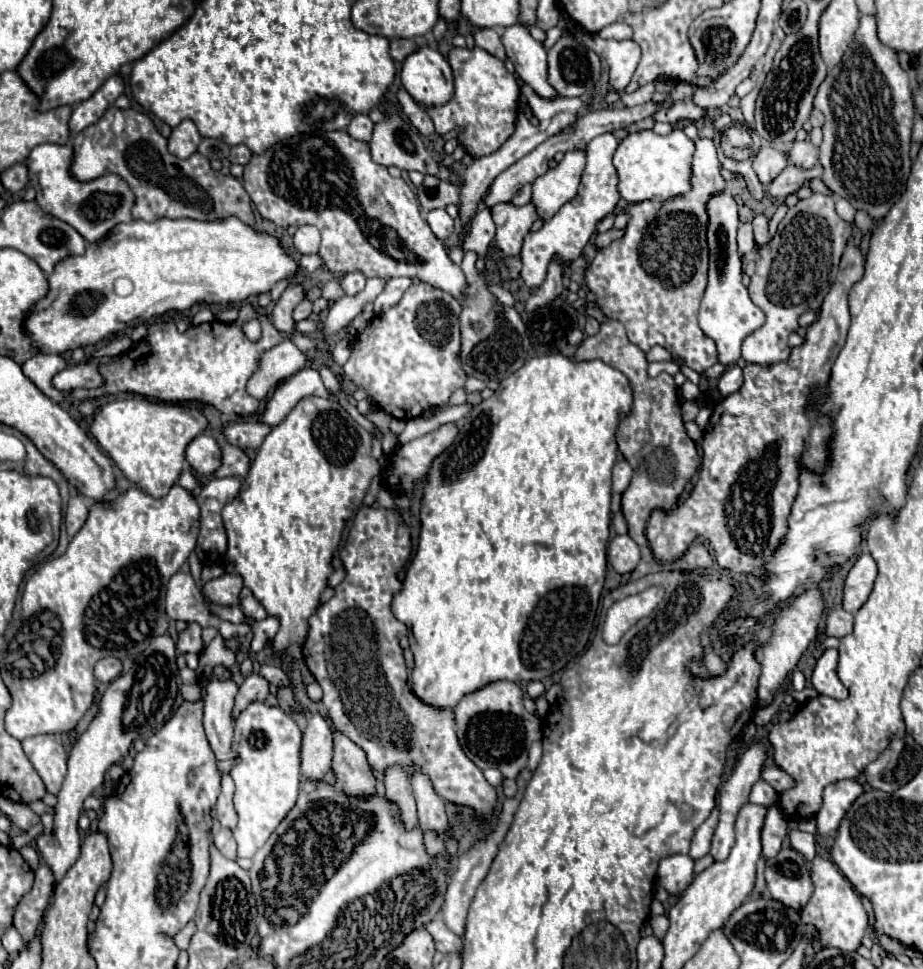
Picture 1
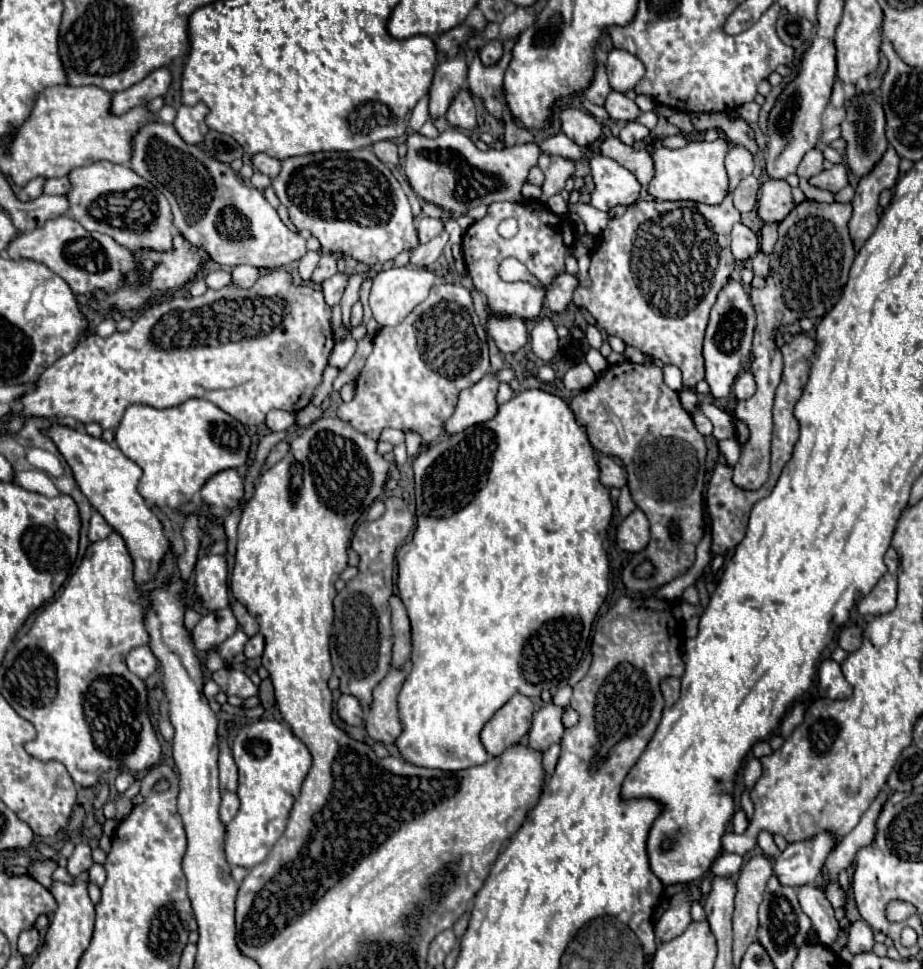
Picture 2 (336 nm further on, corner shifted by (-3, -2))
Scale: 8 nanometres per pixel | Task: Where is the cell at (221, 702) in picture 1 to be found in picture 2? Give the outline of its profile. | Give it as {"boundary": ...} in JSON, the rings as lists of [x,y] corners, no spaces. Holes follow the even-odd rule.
{"boundary":[[[239,628],[231,638],[227,638],[223,644],[217,646],[217,652],[219,652],[219,656],[225,660],[227,666],[233,666],[233,658],[235,658],[235,654],[243,652],[245,642],[247,642],[247,636],[245,636],[245,632]]]}

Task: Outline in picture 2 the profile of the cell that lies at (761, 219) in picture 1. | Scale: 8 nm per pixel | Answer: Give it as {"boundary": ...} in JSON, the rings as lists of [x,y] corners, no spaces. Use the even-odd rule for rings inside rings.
{"boundary":[[[761,250],[753,256],[753,272],[757,274],[757,276],[767,276],[769,274],[769,258],[767,258],[767,254],[763,254]]]}

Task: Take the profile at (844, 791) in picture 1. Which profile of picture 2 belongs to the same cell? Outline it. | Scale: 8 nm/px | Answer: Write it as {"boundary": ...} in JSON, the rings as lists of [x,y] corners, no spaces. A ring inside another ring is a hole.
{"boundary":[[[825,830],[813,838],[789,844],[781,856],[775,860],[775,874],[785,886],[813,884],[823,868],[825,858],[835,848],[835,834]]]}

